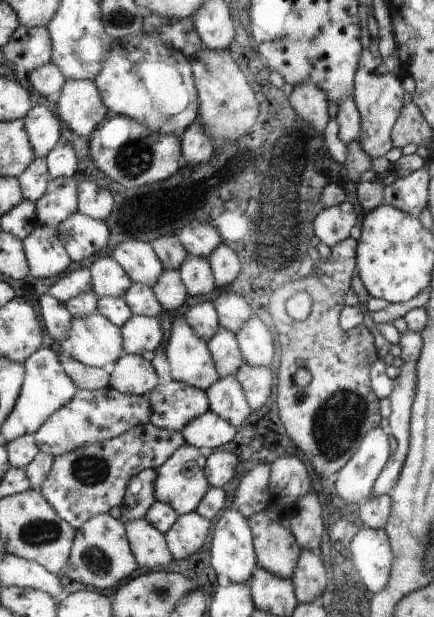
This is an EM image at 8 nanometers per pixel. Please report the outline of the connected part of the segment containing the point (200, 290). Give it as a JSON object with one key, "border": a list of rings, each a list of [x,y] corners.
{"border":[[[187,256],[178,272],[187,288],[188,296],[191,298],[205,296],[215,290],[215,280],[208,258]]]}

